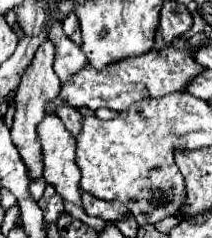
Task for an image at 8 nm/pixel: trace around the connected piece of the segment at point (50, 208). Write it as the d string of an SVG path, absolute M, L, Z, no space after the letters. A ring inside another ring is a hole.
M47 184L47 188L45 188L43 198L39 200L39 208L43 210L45 222L57 222L57 218L65 212L63 202L61 202L61 196L59 196L59 194L53 190L53 186L49 186L49 184Z

